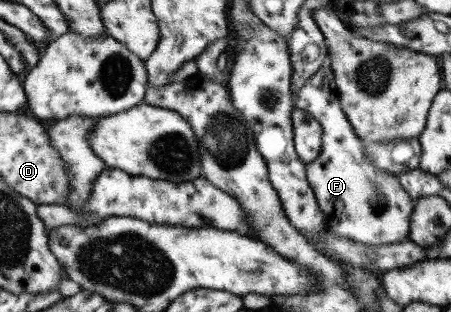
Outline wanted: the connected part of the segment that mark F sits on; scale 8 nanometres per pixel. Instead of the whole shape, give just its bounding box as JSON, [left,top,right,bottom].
[294,64,414,246]

